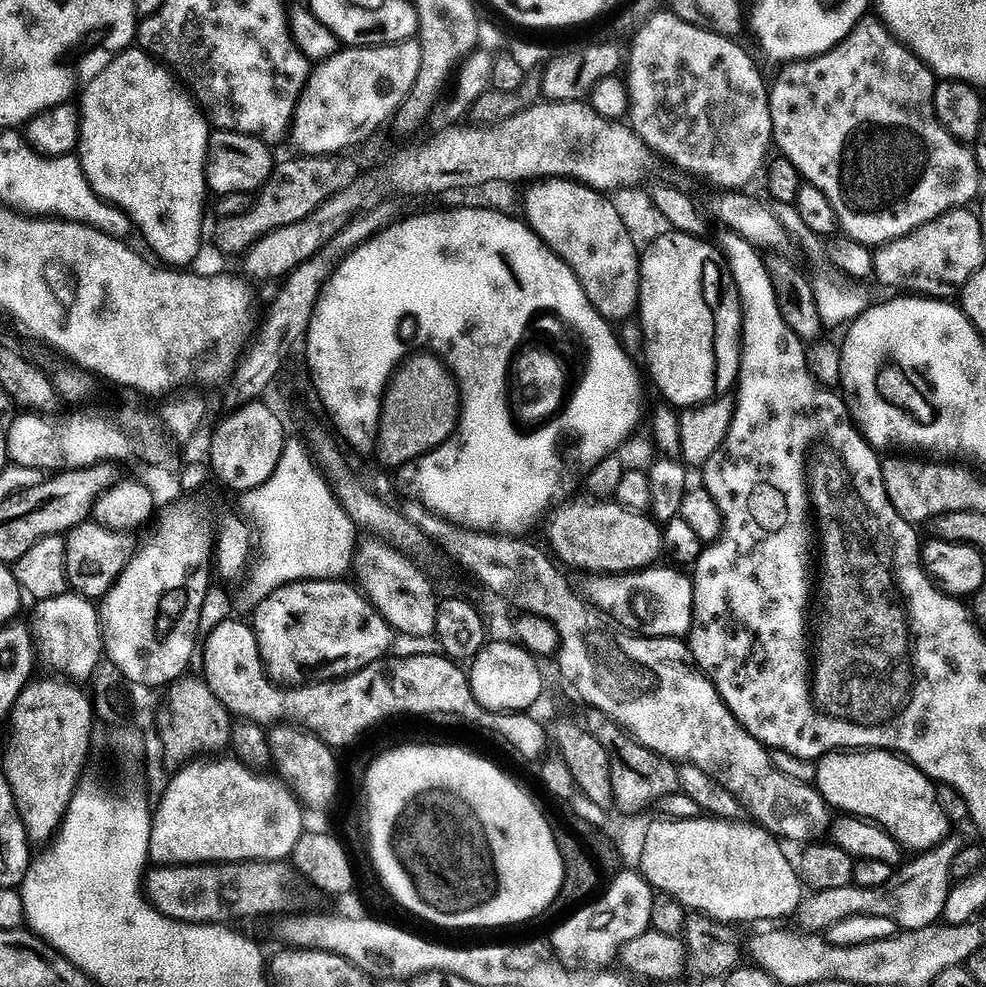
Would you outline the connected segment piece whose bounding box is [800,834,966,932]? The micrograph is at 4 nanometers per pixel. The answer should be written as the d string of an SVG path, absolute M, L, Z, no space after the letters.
M950 834L930 851L915 857L902 872L895 871L885 886L859 888L848 885L837 890L816 892L809 897L800 919L808 932L824 932L840 921L854 916L888 916L905 931L935 925L942 917L945 902L952 889L952 868L959 852L965 847L956 834Z

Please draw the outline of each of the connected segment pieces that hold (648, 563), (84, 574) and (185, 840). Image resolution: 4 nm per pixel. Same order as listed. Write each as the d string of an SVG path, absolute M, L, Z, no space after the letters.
M604 498L587 499L576 500L573 504L565 503L565 508L553 518L548 528L551 551L561 565L585 568L595 574L619 576L651 568L659 561L656 559L661 559L664 533L655 519L626 510L622 505Z
M82 522L67 533L66 572L69 589L75 595L84 596L93 602L103 600L104 595L116 584L116 579L131 563L138 545L131 535L111 532L95 522Z
M196 758L185 763L179 769L176 777L174 775L167 781L167 788L162 792L164 801L157 806L156 812L152 816L152 833L150 834L150 846L148 854L151 863L156 866L195 866L198 864L242 864L249 860L266 860L269 862L284 862L291 857L292 851L298 846L300 837L306 831L304 825L305 809L299 800L296 799L295 792L288 787L283 779L267 780L264 776L259 776L259 771L253 770L243 760L229 758L229 760L216 760L220 758Z

